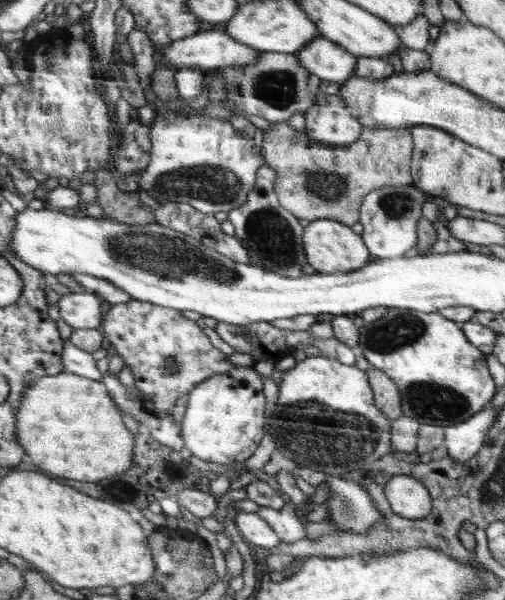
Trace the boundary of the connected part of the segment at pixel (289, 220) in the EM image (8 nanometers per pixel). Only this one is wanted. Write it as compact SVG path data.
M265 165L260 167L257 174L256 185L249 191L248 201L243 206L229 211L227 219L235 228L235 236L241 239L249 255L259 257L259 261L251 261L253 266L259 265L266 271L275 272L276 275L299 278L303 276L303 263L306 251L303 251L303 227L299 225L299 218L293 215L279 201L276 193L277 171Z

